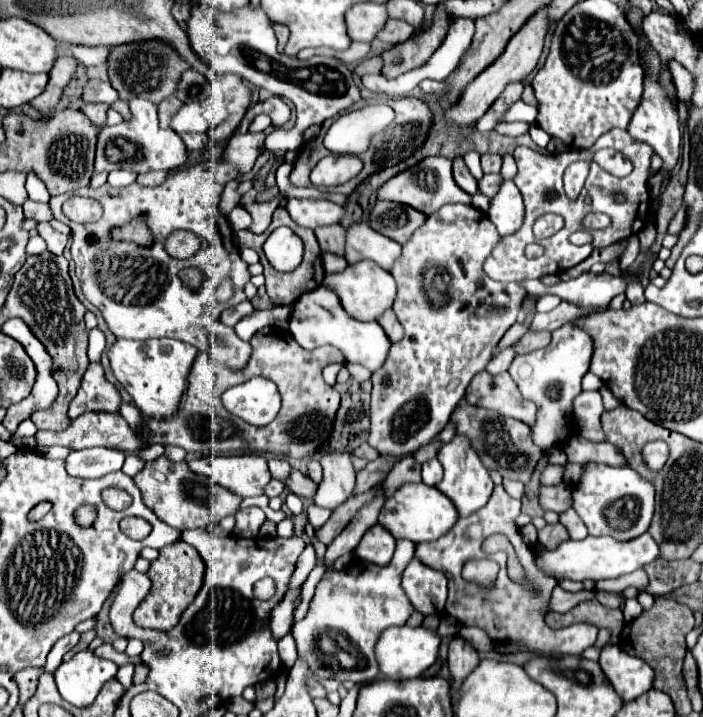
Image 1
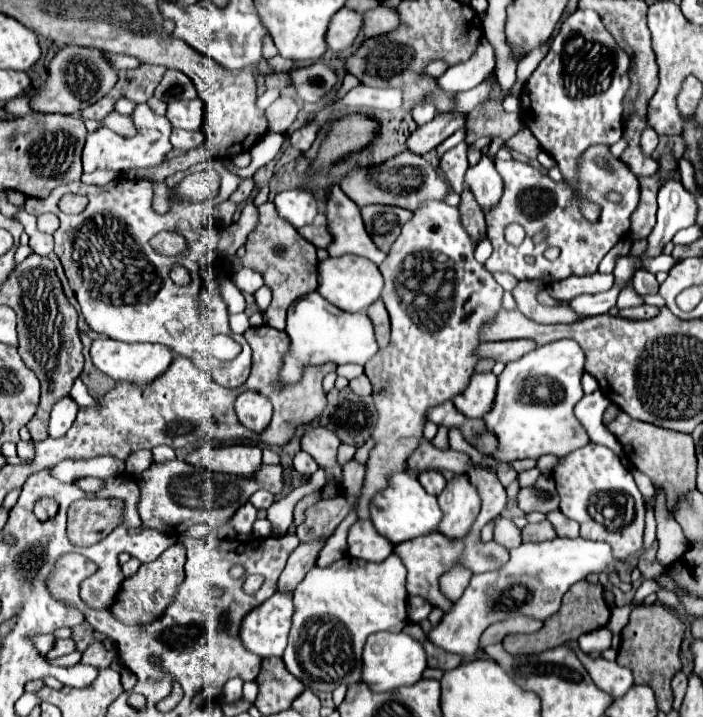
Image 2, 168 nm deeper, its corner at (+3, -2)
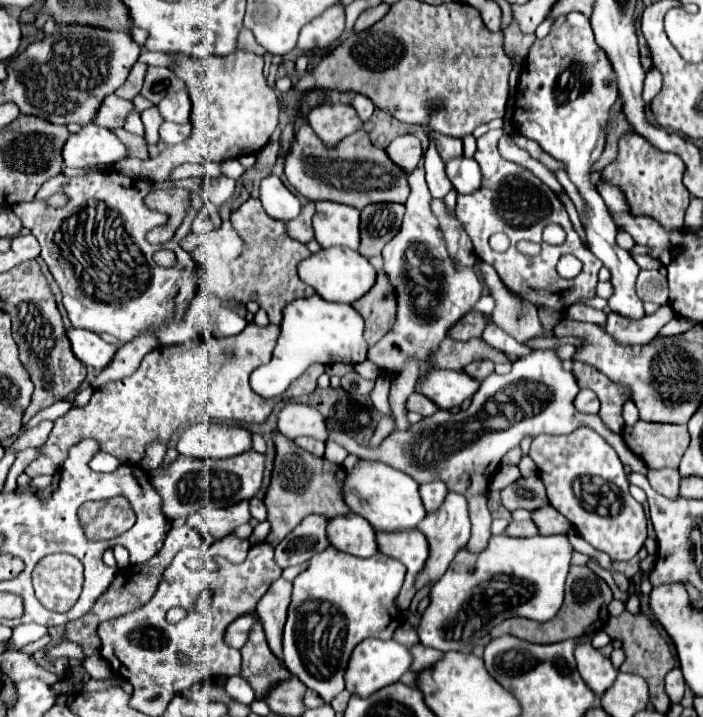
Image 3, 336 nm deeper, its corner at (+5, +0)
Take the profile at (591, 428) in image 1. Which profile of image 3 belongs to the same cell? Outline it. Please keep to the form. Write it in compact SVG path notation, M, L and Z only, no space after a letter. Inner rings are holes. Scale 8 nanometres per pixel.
M582 389L576 399L574 399L574 407L582 413L598 413L600 411L600 401L598 395L590 389Z

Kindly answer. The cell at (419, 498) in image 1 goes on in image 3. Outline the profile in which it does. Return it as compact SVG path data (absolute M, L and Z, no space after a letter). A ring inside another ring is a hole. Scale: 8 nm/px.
M362 461L356 465L356 469L346 477L344 481L344 499L350 505L350 509L364 519L376 529L376 531L404 531L404 529L416 529L418 523L426 517L426 509L422 505L420 493L418 493L418 483L410 477L404 475L402 471L378 463L378 461Z

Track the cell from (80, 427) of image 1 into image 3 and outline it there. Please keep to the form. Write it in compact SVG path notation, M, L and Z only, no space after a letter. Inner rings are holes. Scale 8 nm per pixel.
M248 323L242 333L226 339L206 339L196 345L168 345L156 347L146 355L134 375L106 383L94 389L90 401L84 407L72 407L66 415L58 417L48 441L38 447L38 457L26 467L26 475L52 475L62 467L70 447L84 439L94 439L100 451L114 455L120 463L136 465L144 459L150 443L168 443L172 433L182 425L200 421L240 421L240 423L266 423L272 409L290 399L312 395L318 387L318 377L324 373L324 365L318 365L318 373L304 373L288 391L278 399L264 399L250 389L250 373L268 363L272 345L280 335L278 325L260 327Z

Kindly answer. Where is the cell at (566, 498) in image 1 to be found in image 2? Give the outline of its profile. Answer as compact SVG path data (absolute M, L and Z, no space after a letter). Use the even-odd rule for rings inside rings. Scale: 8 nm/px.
M540 475L538 481L532 487L520 489L518 493L518 507L524 513L530 511L540 511L540 513L550 513L558 509L558 495L556 495L556 487L554 487L554 479Z

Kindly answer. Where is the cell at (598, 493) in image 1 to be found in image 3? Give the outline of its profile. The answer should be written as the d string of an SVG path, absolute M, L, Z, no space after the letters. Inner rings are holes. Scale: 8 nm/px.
M580 427L570 435L538 435L532 441L530 457L534 459L534 463L540 471L540 477L546 485L546 493L548 493L552 507L556 511L560 511L592 547L608 553L612 561L628 561L644 547L644 541L646 541L644 509L628 491L630 483L628 483L628 477L624 473L620 457L598 433L594 433L594 429ZM578 481L582 485L580 495L574 489L574 485Z

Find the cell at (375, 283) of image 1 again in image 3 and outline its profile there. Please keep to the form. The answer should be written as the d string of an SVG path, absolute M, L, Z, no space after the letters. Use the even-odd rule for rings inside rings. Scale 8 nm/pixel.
M330 247L330 249L322 249L314 253L312 257L304 259L298 265L298 275L306 285L314 287L314 291L322 299L334 301L334 303L358 301L360 297L368 293L368 289L374 287L374 281L376 281L376 269L368 263L368 259L348 247Z

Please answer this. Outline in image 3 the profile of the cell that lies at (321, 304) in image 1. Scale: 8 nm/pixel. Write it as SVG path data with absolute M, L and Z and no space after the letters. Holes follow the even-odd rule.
M320 295L294 299L284 307L284 317L280 323L280 337L272 353L272 361L268 365L258 367L252 377L252 389L264 397L274 399L280 397L292 381L296 381L310 365L334 365L348 363L356 365L366 361L368 343L364 341L364 321L362 315L348 303L330 303Z

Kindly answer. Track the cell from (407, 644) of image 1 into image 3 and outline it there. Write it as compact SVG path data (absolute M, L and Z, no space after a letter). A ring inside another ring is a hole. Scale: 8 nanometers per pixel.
M370 637L370 639L358 643L350 657L350 663L346 669L346 689L360 697L370 697L374 691L400 681L400 677L406 671L410 671L410 665L412 665L412 653L406 645L402 645L394 639L382 641L382 639Z

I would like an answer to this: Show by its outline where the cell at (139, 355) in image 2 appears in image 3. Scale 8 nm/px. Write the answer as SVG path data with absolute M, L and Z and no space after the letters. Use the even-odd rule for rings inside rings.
M68 329L68 337L72 341L74 355L84 365L90 365L94 369L106 369L106 365L110 365L114 359L116 349L120 349L120 345L106 343L96 333L86 329Z

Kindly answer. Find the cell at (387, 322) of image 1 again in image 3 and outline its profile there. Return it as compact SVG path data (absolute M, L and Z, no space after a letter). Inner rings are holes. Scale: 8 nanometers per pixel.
M382 271L378 273L376 285L366 293L366 297L354 301L352 307L366 321L364 337L368 345L376 345L396 321L396 295Z

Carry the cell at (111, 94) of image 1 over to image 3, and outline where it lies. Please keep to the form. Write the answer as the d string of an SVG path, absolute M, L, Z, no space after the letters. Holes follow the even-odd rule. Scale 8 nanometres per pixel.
M136 109L130 111L130 115L126 117L126 125L124 125L126 131L130 133L136 133L136 135L142 135L144 129L142 129L142 119L140 119L140 113Z

